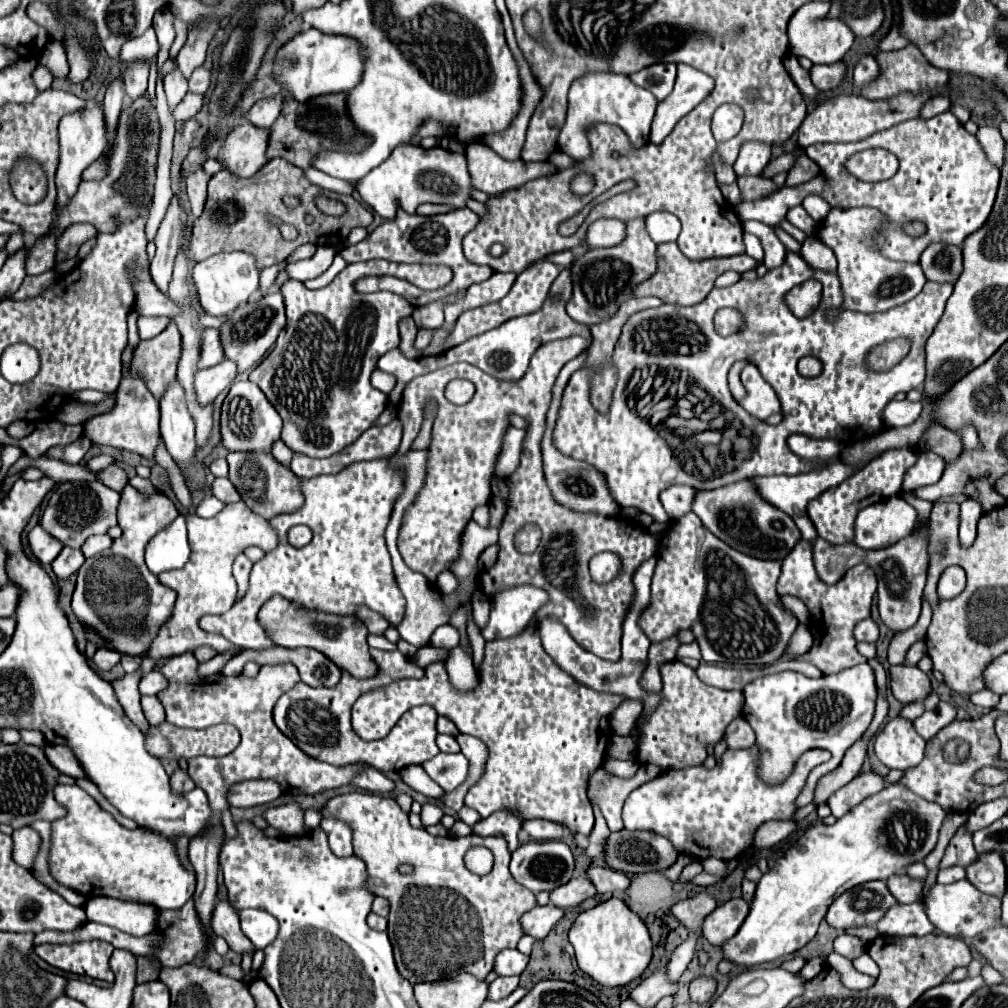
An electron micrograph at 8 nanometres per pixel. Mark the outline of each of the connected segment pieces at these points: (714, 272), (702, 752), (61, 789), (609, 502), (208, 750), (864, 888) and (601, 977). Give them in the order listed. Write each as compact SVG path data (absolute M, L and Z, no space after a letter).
M664 242L658 244L656 248L656 258L658 258L658 268L656 272L640 282L636 288L632 288L632 298L642 298L642 296L656 296L660 300L664 300L666 304L678 304L678 306L694 306L698 302L702 302L708 292L714 288L714 282L720 274L734 270L734 272L746 272L746 270L754 270L756 268L756 260L750 258L748 254L736 254L736 256L728 256L728 258L708 258L708 260L690 260L686 258L676 242Z
M678 659L662 664L660 676L663 683L662 700L658 708L644 718L646 722L638 732L638 762L656 764L660 772L700 766L708 756L707 746L716 746L724 736L724 732L718 732L718 724L724 724L726 728L734 718L740 716L744 696L738 690L704 686L696 672Z
M54 786L54 798L64 806L78 806L68 816L52 822L52 836L50 836L50 856L48 868L58 884L80 892L86 898L94 896L108 896L124 902L148 902L160 910L178 910L182 908L194 894L196 888L196 872L182 866L176 844L170 838L148 832L144 828L128 830L120 826L108 812L104 812L90 794L86 794L78 786Z
M581 354L569 361L561 369L555 382L550 408L546 412L546 430L544 430L544 436L542 436L542 442L540 442L540 446L542 446L542 462L544 462L544 478L546 478L546 484L548 484L550 492L552 492L552 498L558 504L564 504L566 508L570 508L574 512L600 514L600 516L610 516L612 518L612 516L618 514L618 506L606 492L604 476L600 476L600 472L596 472L590 464L584 464L580 460L572 460L568 456L560 456L560 452L556 452L556 448L552 448L552 428L556 424L556 412L558 412L558 406L560 406L564 390L572 374L584 367L586 358L586 354Z
M160 724L158 728L150 728L150 734L146 736L146 750L152 756L158 758L170 758L170 760L178 760L178 758L194 758L194 756L226 756L230 754L236 746L240 744L240 732L232 726L232 724L216 724L216 726L208 726L202 730L184 730L184 728L176 728L172 724Z
M874 880L838 896L832 908L828 908L826 922L836 930L872 926L892 904L896 904L896 900L888 892L886 882Z
M610 898L584 910L574 920L568 940L576 950L578 968L604 986L624 986L638 978L650 964L652 942L646 924L620 898Z

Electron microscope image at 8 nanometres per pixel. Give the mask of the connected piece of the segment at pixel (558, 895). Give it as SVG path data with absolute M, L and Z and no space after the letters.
M578 876L578 878L572 878L568 884L552 890L550 904L554 904L556 908L572 908L594 894L596 894L596 888L592 888L592 882L586 876Z

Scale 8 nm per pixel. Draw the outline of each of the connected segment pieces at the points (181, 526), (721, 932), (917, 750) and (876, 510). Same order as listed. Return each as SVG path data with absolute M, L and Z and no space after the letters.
M178 516L172 524L160 530L146 546L146 566L154 574L182 568L188 562L188 556L190 548L184 516Z
M732 898L728 902L724 902L712 914L706 916L704 926L702 926L704 938L712 946L722 946L722 942L730 940L738 932L748 910L750 908L742 898Z
M896 716L892 718L874 740L874 752L878 760L896 770L908 770L924 758L926 740L914 730L912 722Z
M900 496L877 502L858 512L854 522L854 544L864 550L878 550L896 544L916 524L916 510Z

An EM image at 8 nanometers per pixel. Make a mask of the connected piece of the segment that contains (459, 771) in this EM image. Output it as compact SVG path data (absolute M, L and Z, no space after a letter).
M440 752L422 766L426 773L434 778L434 782L438 782L444 788L444 792L452 792L466 780L469 762L461 752L455 754Z

